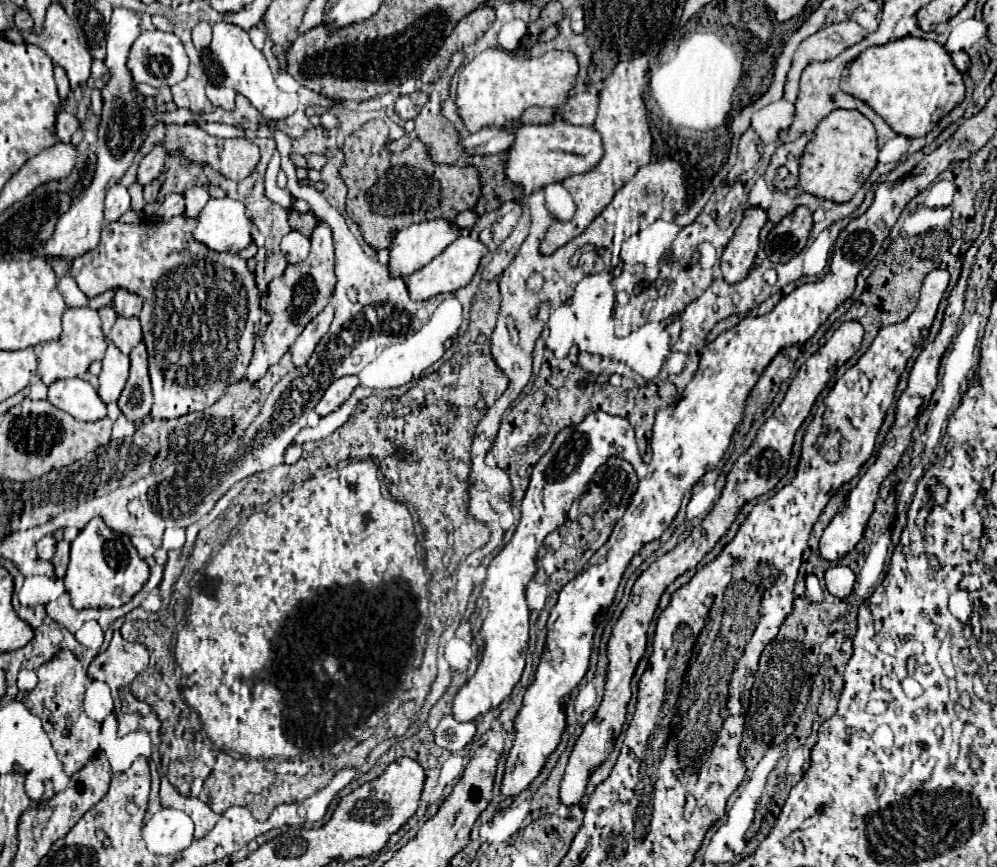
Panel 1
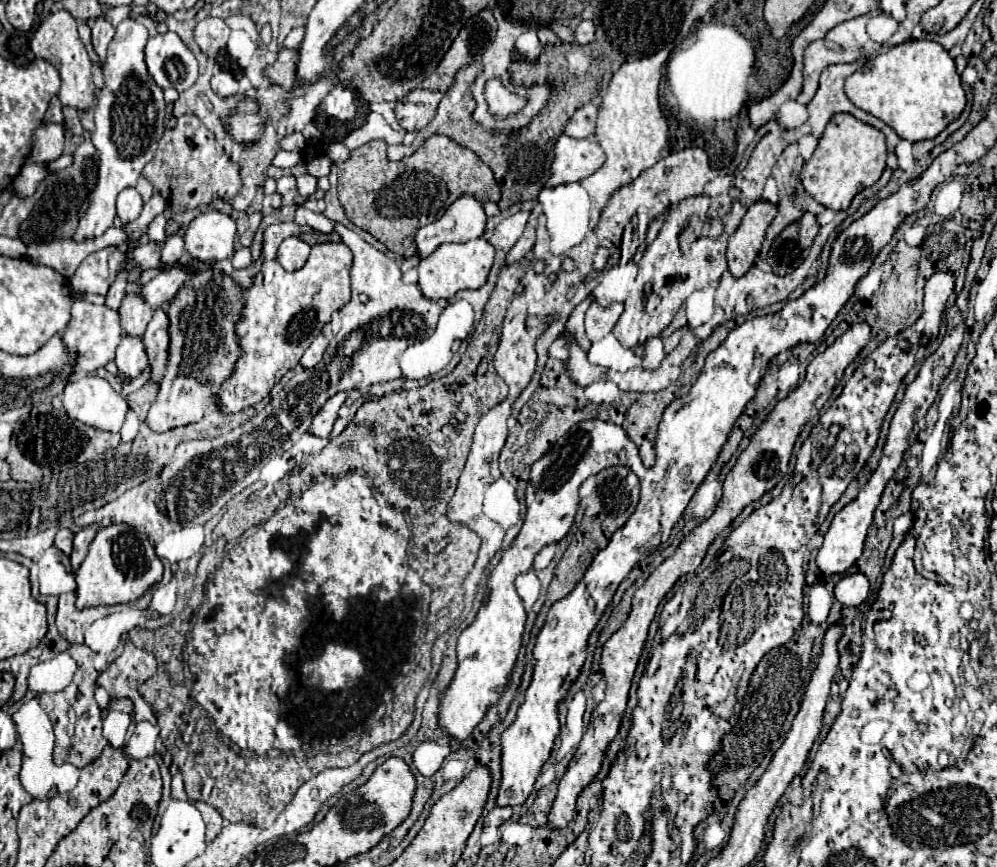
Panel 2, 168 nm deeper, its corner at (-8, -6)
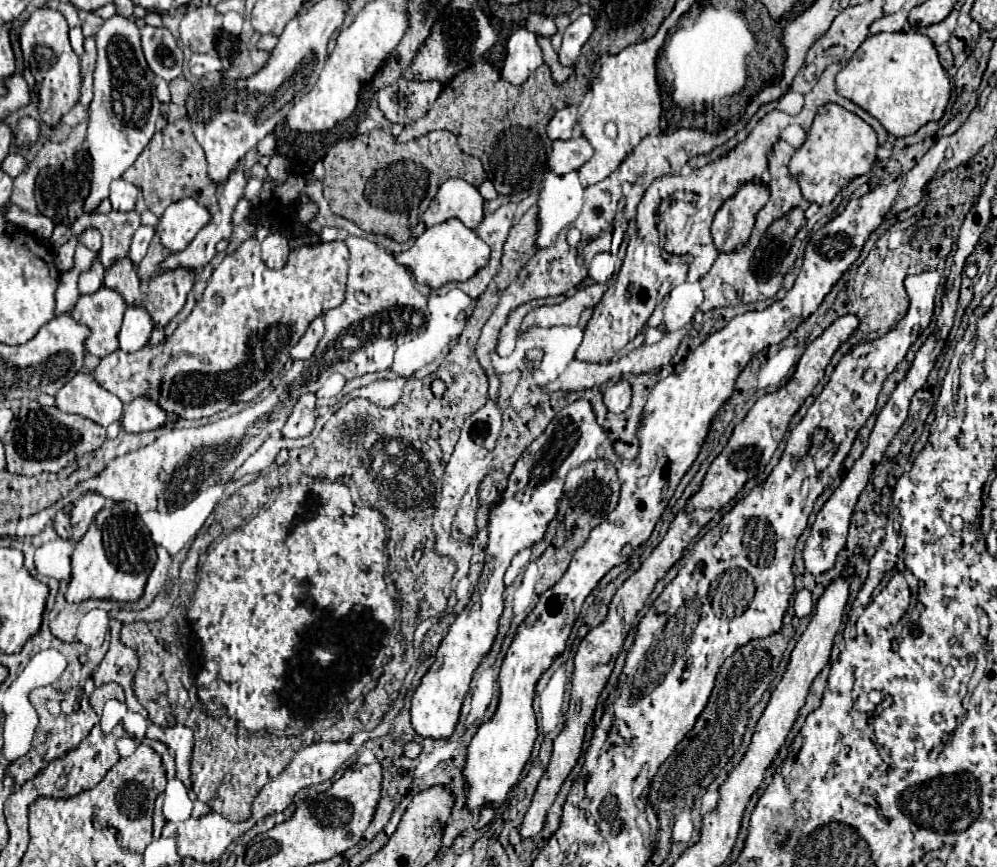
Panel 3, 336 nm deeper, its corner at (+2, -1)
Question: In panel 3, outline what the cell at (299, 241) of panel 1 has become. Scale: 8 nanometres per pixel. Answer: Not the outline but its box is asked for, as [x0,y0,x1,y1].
[262,234,288,268]

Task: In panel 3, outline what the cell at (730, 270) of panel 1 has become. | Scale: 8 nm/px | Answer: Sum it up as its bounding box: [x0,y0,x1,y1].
[712,182,770,252]

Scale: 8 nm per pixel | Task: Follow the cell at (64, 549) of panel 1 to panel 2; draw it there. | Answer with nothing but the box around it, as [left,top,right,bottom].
[70,527,94,571]

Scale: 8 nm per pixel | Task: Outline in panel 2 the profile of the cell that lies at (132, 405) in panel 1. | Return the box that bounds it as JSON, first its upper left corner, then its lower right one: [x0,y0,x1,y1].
[142,309,168,383]

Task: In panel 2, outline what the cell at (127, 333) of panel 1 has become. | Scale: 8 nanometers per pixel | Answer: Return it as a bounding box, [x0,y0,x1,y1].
[120,295,152,337]

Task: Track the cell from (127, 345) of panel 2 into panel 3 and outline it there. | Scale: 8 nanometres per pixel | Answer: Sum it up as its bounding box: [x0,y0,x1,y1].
[118,304,154,352]

